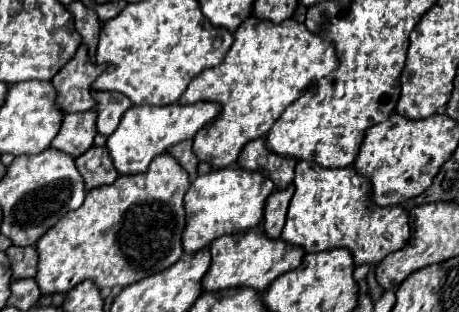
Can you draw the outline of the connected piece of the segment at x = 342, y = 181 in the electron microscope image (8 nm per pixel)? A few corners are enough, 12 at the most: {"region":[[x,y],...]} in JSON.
{"region":[[298,162],[284,242],[378,264],[410,238],[348,168]]}

